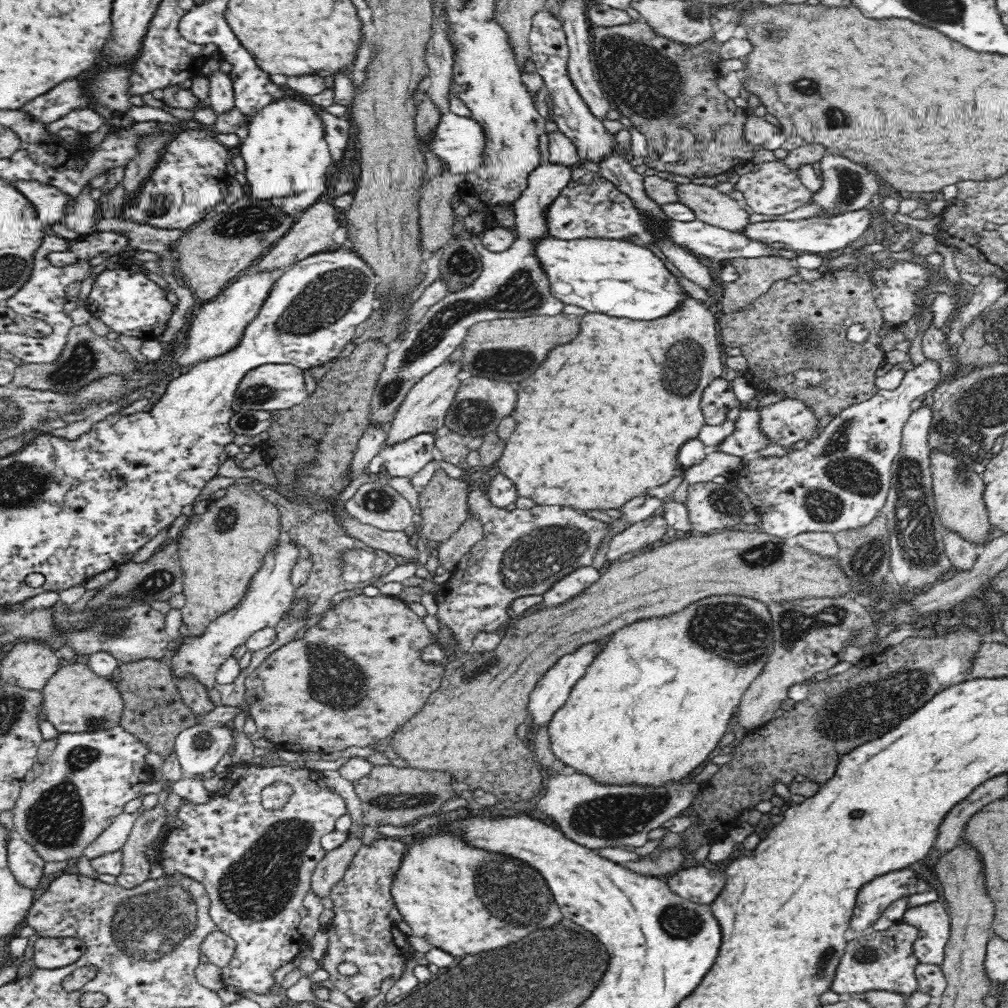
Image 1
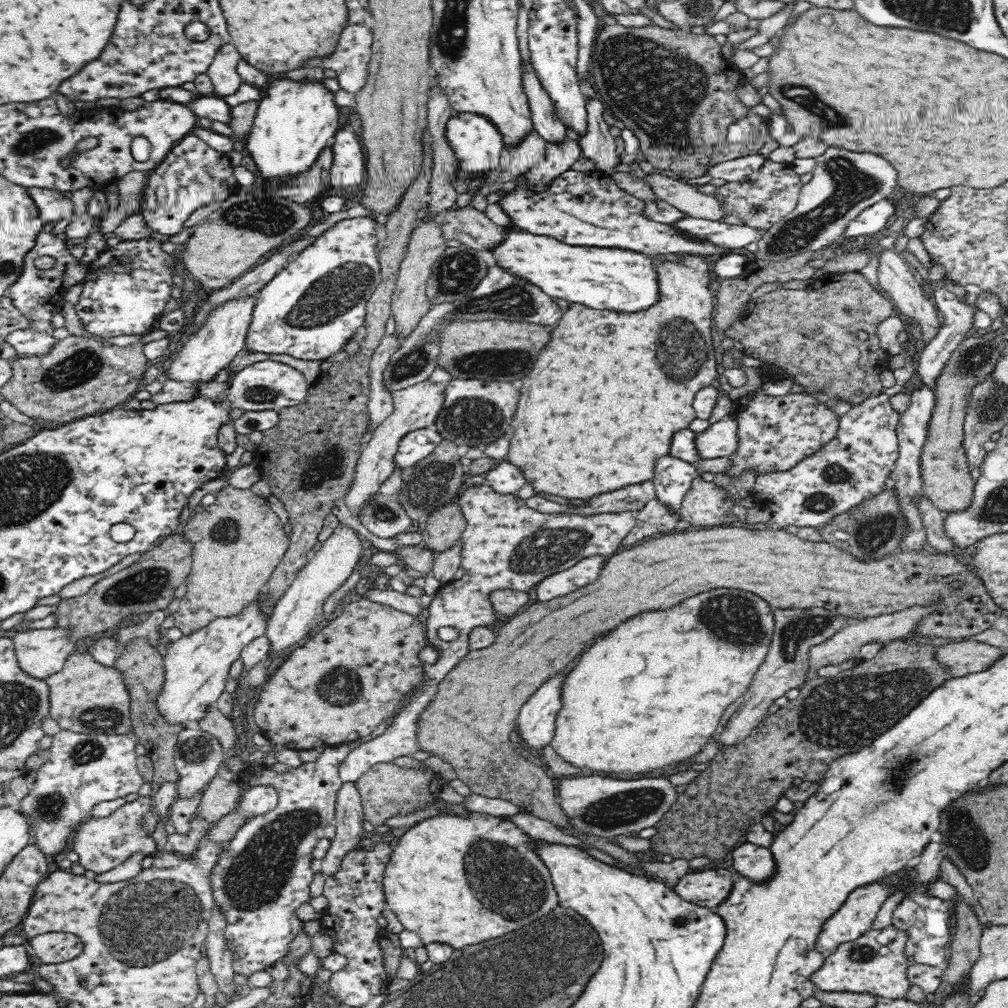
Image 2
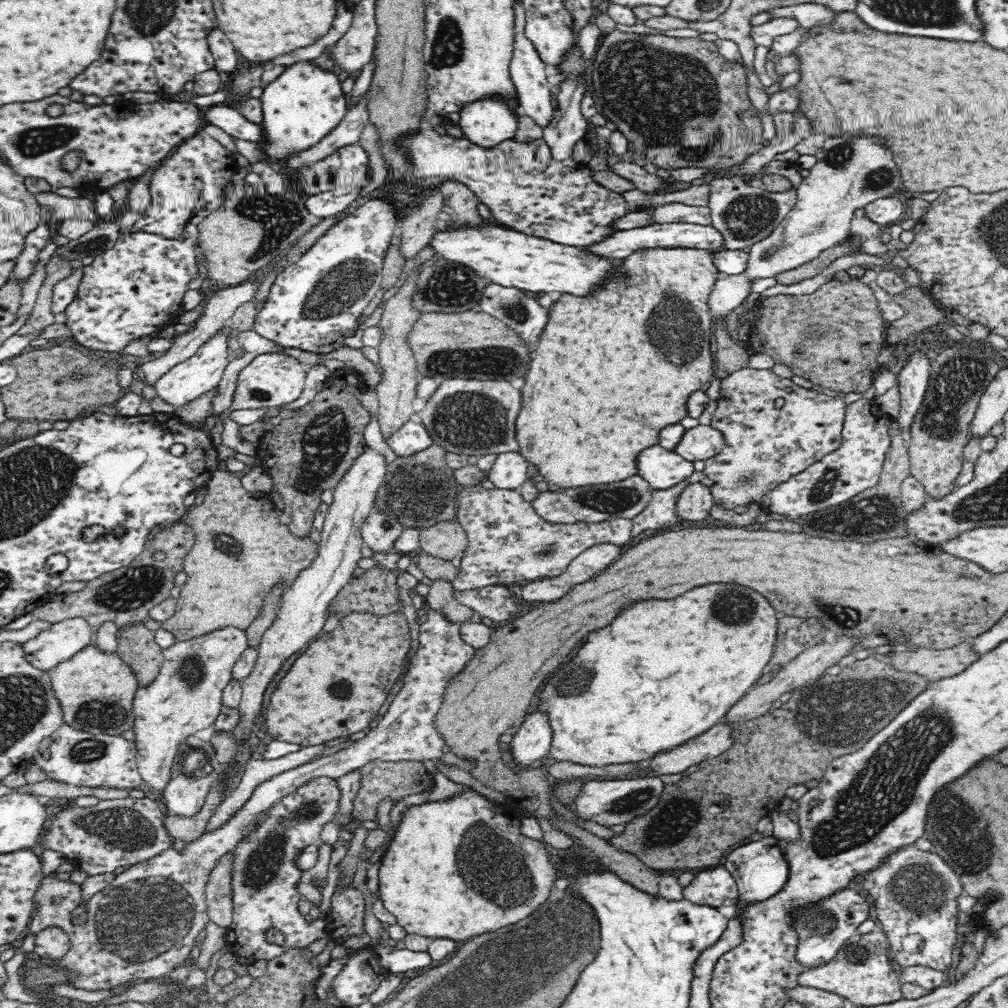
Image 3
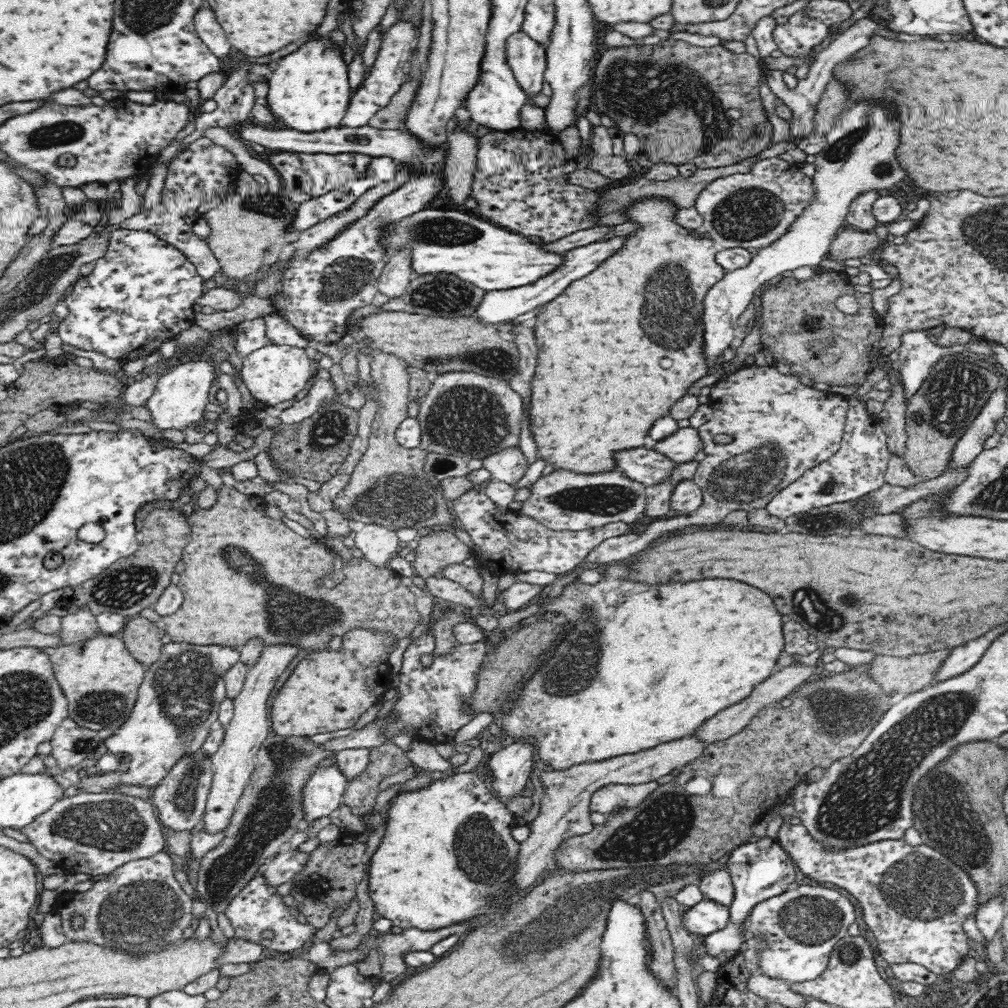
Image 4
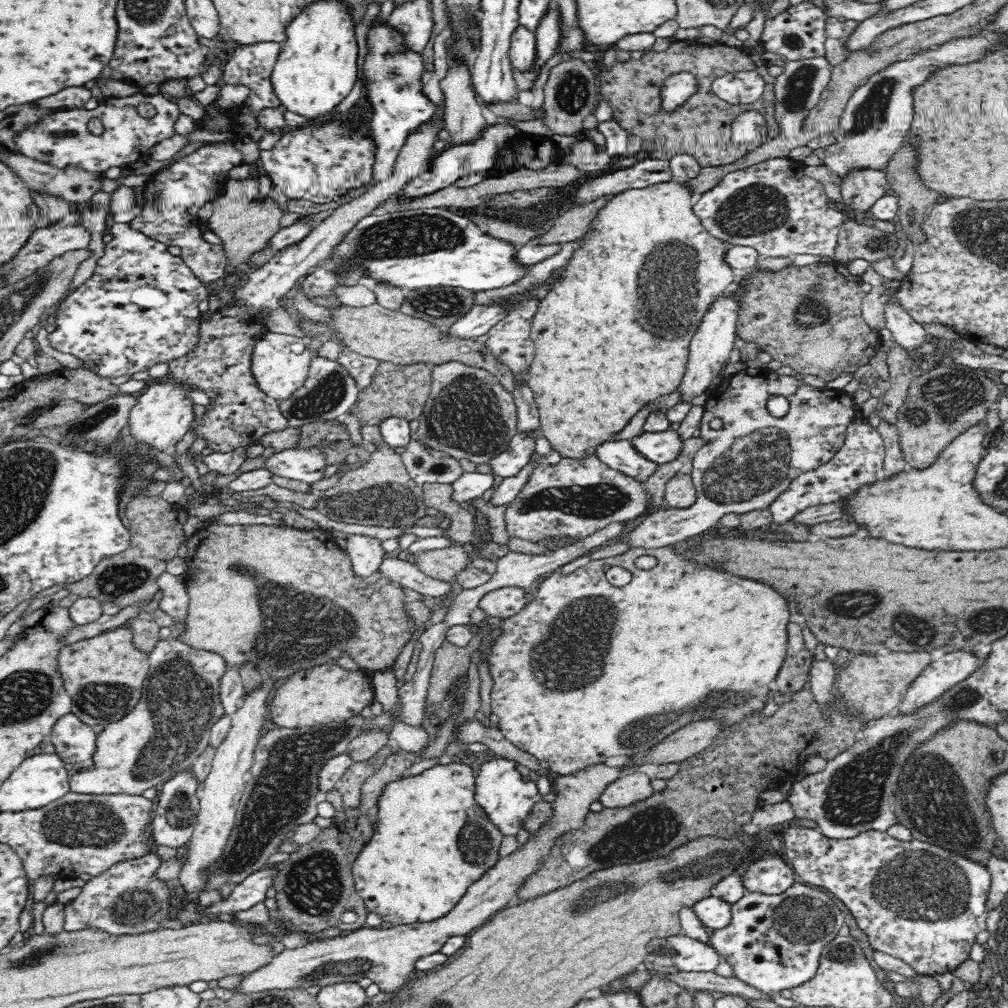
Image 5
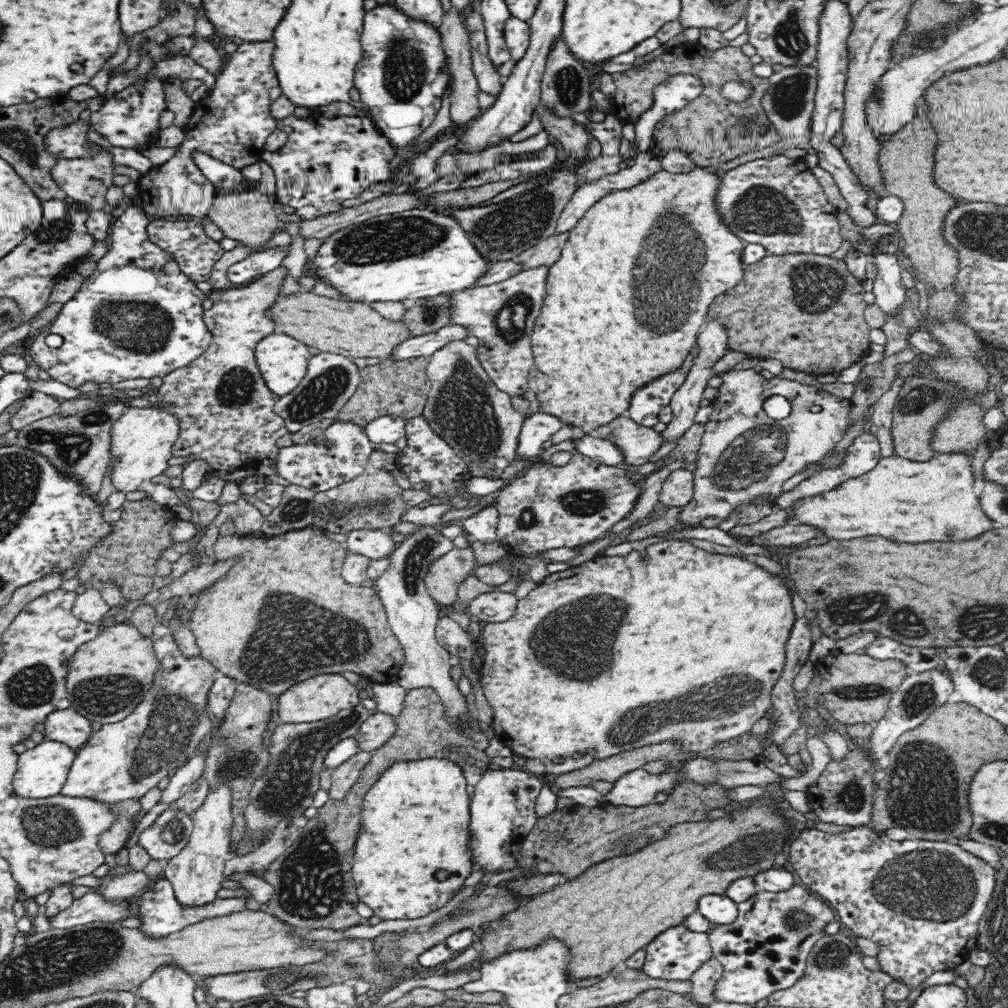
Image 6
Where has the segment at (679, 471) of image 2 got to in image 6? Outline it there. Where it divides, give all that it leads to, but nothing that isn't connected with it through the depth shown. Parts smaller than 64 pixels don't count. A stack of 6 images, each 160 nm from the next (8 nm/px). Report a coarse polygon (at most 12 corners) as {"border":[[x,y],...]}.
{"border":[[587,433],[570,439],[578,454],[602,465],[624,463],[623,452],[607,439]]}

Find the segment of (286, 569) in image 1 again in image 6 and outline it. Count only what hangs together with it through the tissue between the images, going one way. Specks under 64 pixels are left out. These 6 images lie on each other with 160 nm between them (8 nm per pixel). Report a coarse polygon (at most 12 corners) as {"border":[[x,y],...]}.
{"border":[[171,631],[130,716],[77,750],[60,795],[141,798],[215,728],[219,675]]}

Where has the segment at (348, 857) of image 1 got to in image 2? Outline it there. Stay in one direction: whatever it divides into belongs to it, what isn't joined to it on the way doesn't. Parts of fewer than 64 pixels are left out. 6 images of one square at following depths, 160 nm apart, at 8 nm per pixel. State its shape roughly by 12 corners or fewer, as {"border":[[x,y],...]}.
{"border":[[342,782],[333,823],[336,834],[321,871],[340,868],[362,840],[365,816],[355,782]]}

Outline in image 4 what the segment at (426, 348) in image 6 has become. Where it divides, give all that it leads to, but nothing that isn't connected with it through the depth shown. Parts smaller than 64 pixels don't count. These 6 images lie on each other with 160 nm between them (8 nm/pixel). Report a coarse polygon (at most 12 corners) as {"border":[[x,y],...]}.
{"border":[[617,236],[562,255],[532,284],[485,291],[474,317],[498,326],[544,306],[616,248]]}

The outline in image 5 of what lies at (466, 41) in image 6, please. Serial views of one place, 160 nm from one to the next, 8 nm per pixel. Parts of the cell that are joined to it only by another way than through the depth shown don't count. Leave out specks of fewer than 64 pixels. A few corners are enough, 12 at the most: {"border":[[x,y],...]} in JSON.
{"border":[[444,42],[440,81],[450,144],[472,142],[486,128],[471,68]]}

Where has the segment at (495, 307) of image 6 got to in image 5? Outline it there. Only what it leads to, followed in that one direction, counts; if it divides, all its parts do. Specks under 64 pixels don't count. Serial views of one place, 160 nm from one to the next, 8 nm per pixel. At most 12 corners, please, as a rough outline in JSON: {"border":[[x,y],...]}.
{"border":[[578,241],[528,267],[508,286],[472,291],[474,306],[502,305],[486,349],[523,385],[534,358],[531,290],[552,282]]}

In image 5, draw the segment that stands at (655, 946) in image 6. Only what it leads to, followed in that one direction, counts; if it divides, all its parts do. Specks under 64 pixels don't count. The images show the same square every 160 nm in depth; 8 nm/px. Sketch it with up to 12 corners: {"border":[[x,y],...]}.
{"border":[[684,934],[666,938],[679,972],[711,972],[721,958]]}

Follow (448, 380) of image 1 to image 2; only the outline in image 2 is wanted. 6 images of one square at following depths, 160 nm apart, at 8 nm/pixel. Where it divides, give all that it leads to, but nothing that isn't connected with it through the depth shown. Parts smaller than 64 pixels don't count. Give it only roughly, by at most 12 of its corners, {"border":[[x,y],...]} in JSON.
{"border":[[430,381],[391,393],[344,496],[360,518],[392,475],[400,440],[433,428],[444,389]]}

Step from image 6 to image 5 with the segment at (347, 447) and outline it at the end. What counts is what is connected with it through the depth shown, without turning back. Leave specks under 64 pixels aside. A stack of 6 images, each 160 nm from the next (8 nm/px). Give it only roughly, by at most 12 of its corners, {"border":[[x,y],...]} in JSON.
{"border":[[294,448],[266,455],[272,475],[312,485],[326,452]]}

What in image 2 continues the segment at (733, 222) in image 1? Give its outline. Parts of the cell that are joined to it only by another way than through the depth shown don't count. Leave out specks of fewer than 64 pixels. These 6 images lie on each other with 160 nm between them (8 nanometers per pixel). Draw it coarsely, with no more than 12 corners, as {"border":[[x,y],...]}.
{"border":[[658,172],[642,179],[690,217],[727,216],[719,198]]}

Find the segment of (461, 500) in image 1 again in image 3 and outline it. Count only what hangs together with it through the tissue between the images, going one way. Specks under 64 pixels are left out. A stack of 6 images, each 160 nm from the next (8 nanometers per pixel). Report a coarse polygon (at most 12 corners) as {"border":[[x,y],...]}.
{"border":[[458,522],[419,530],[419,552],[451,561],[468,546]]}

